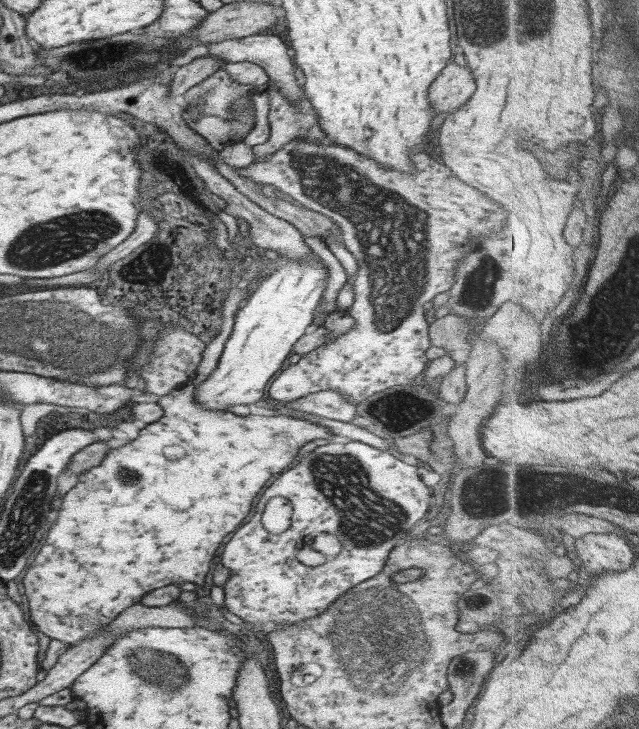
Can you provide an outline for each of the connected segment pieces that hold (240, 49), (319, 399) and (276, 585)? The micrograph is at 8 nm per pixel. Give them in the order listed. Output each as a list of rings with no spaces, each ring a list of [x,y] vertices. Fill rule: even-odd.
[[[255,33],[243,38],[210,42],[207,48],[209,53],[221,57],[226,63],[245,61],[260,66],[262,71],[267,75],[268,82],[270,81],[270,84],[272,84],[273,90],[281,93],[292,104],[296,104],[300,96],[303,95],[302,87],[297,85],[295,76],[293,75],[293,60],[289,59],[289,56],[285,53],[287,52],[287,47],[277,35]]]
[[[323,389],[315,394],[307,394],[295,402],[282,404],[293,411],[307,412],[307,414],[341,422],[349,422],[353,418],[356,406],[356,404],[345,402],[337,389]]]
[[[350,441],[347,444],[326,443],[317,446],[293,466],[279,473],[275,480],[261,492],[253,516],[237,527],[223,543],[219,554],[220,564],[228,570],[228,579],[221,584],[223,602],[229,613],[235,614],[247,624],[269,626],[269,624],[297,624],[306,618],[318,616],[327,607],[341,598],[346,590],[374,577],[383,568],[392,548],[403,543],[409,528],[425,514],[430,506],[428,499],[432,490],[425,486],[415,471],[415,465],[403,463],[398,456],[378,448]],[[272,496],[285,497],[291,506],[289,526],[279,534],[264,529],[261,516]],[[315,534],[333,534],[341,542],[341,550],[335,560],[324,562],[321,566],[305,566],[295,557],[297,551]]]

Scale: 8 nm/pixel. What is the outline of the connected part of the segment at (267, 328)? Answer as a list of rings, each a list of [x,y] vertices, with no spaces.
[[[315,258],[313,261],[281,260],[270,274],[265,275],[263,280],[252,287],[250,294],[239,304],[232,330],[224,342],[215,370],[209,374],[207,380],[194,388],[193,397],[199,403],[199,407],[209,411],[229,411],[227,407],[253,404],[263,396],[263,390],[269,378],[280,369],[286,354],[308,331],[312,323],[328,277],[328,270],[322,263],[322,261],[315,261]]]

